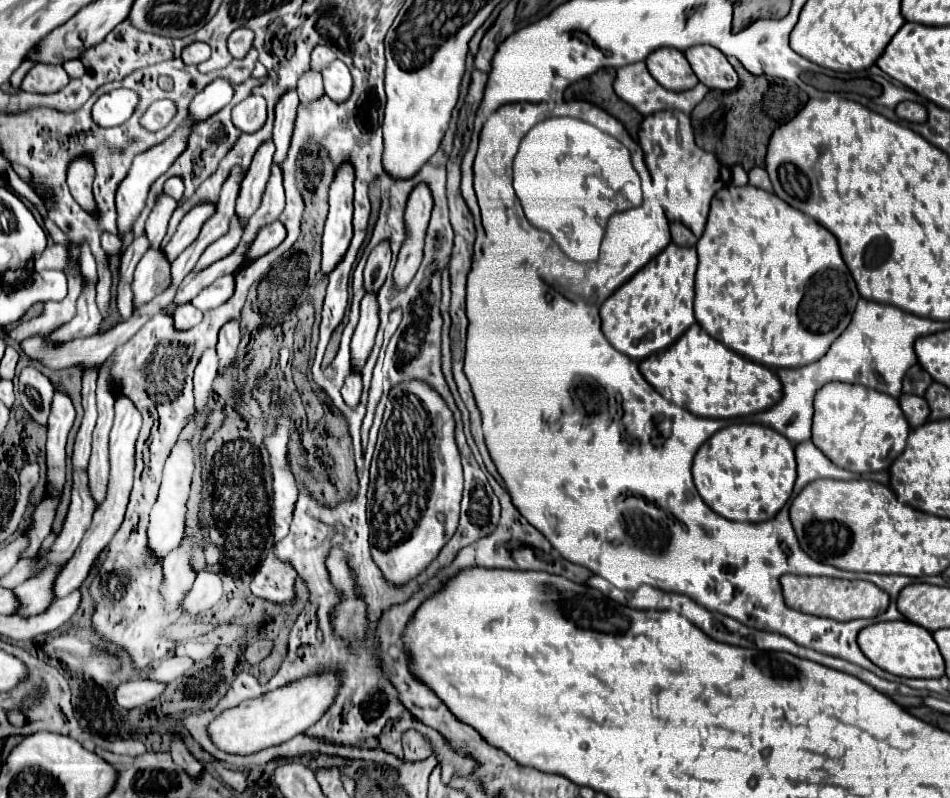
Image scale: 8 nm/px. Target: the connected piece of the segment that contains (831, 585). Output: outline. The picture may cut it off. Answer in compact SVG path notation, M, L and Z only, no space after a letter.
M784 574L780 578L782 596L788 608L800 610L804 614L814 616L826 616L832 620L856 620L856 618L876 618L878 614L886 612L890 598L884 590L880 590L872 582L862 580L836 580L836 578L824 578L824 576L792 576Z

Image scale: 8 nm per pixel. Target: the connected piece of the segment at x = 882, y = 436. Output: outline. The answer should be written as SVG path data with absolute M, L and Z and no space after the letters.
M830 382L814 396L812 442L836 466L852 472L880 472L888 470L906 446L910 426L898 406L898 400L864 388L860 384Z

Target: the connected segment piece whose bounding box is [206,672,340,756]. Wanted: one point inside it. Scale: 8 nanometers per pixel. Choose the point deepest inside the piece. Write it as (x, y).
(254, 725)

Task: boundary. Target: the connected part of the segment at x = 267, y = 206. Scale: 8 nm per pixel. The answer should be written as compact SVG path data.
M272 164L270 170L270 178L266 182L264 194L262 194L262 202L260 208L254 212L254 216L248 222L248 234L244 234L240 246L244 246L244 242L252 242L252 234L256 234L256 228L278 220L278 216L284 210L284 188L282 188L282 172L276 164Z

